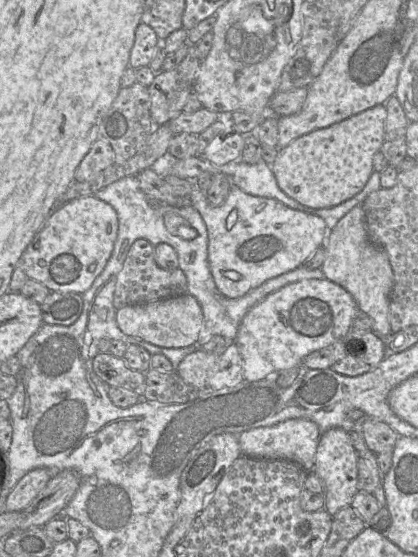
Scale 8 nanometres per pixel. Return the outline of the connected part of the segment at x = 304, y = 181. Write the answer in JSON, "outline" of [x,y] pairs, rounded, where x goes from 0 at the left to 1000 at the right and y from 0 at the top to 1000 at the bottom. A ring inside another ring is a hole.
{"outline":[[[904,187],[811,221],[722,242],[679,266],[648,296],[667,338],[725,370],[806,370],[854,350],[895,309],[895,278],[921,255],[926,197]]]}

